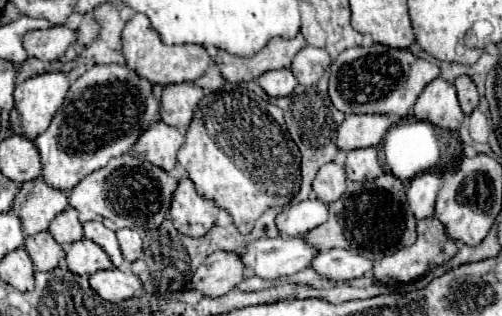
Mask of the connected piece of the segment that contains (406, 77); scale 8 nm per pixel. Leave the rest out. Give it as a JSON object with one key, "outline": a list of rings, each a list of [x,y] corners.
{"outline":[[[383,44],[371,48],[347,48],[331,64],[329,98],[343,114],[385,114],[407,116],[423,88],[439,76],[439,68],[413,56],[409,50],[395,50]]]}

